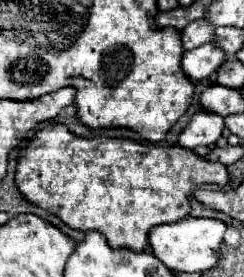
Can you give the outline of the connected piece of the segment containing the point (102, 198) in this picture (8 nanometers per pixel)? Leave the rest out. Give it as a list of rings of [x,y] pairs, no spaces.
[[[48,124],[18,152],[16,188],[34,206],[58,216],[74,230],[96,230],[106,236],[110,248],[130,248],[144,252],[148,246],[148,230],[156,224],[178,222],[190,212],[190,192],[202,184],[224,186],[228,182],[226,166],[198,158],[182,146],[150,146],[126,138],[78,138],[64,124]]]

